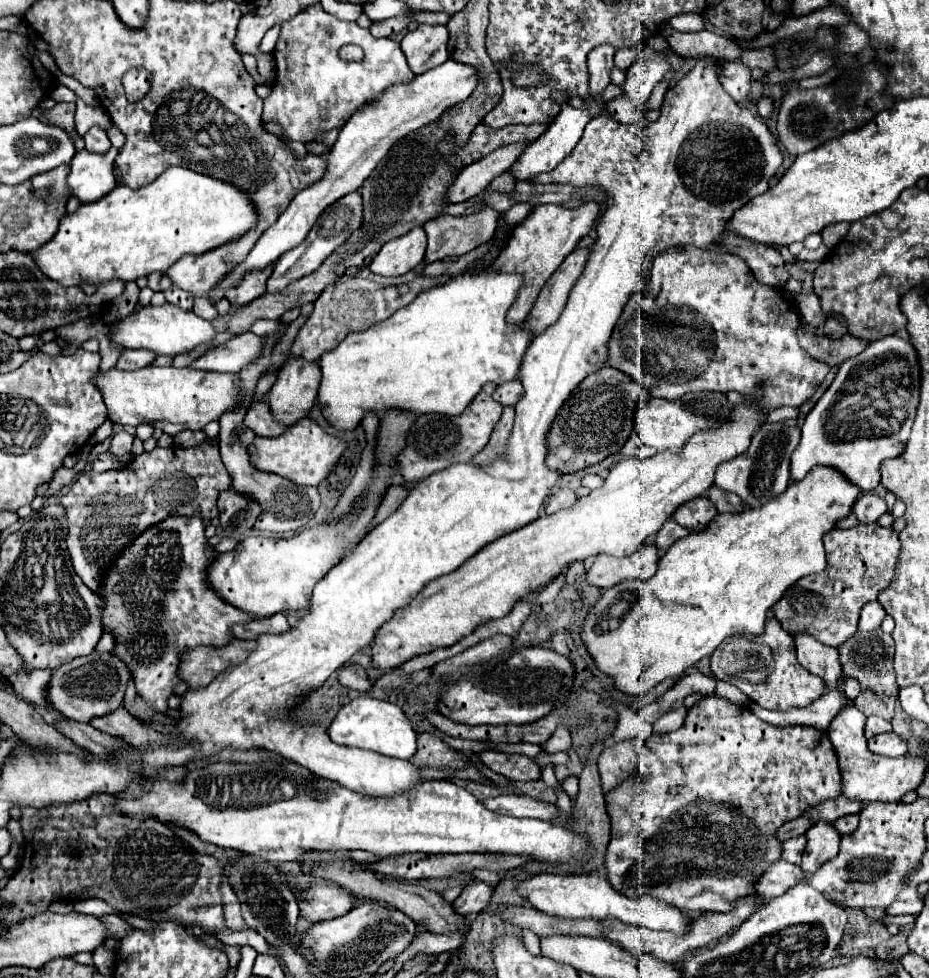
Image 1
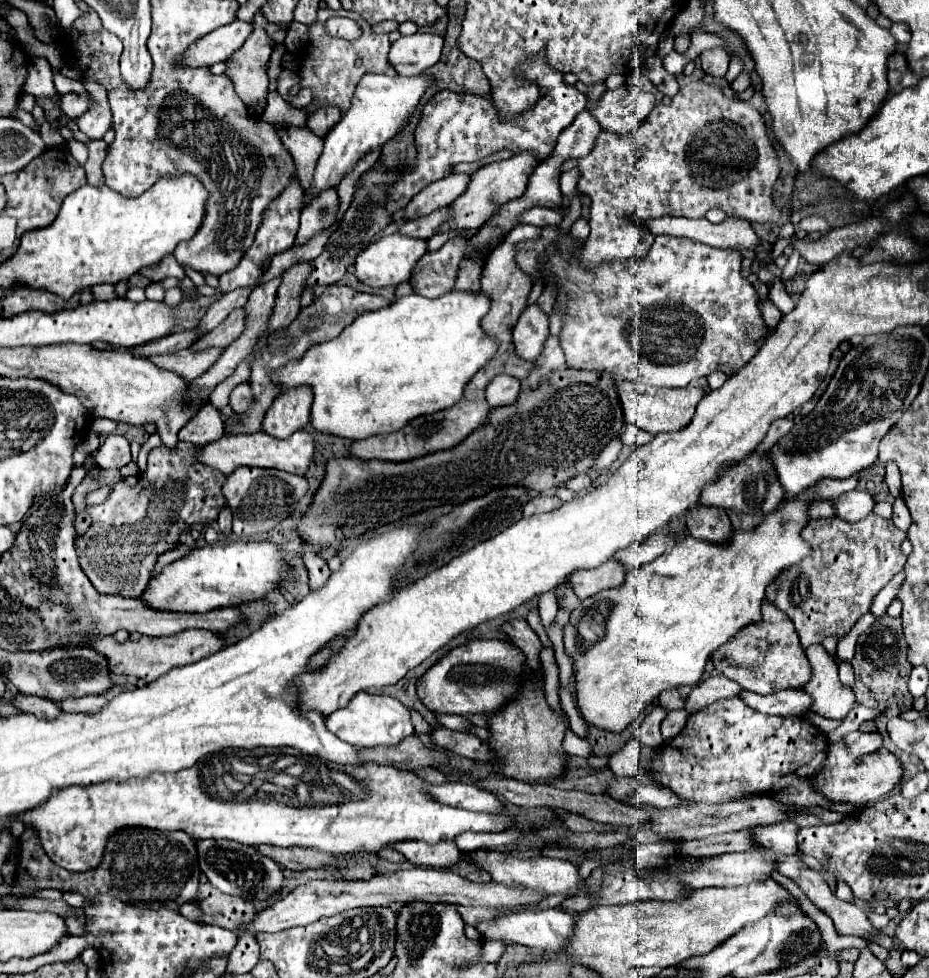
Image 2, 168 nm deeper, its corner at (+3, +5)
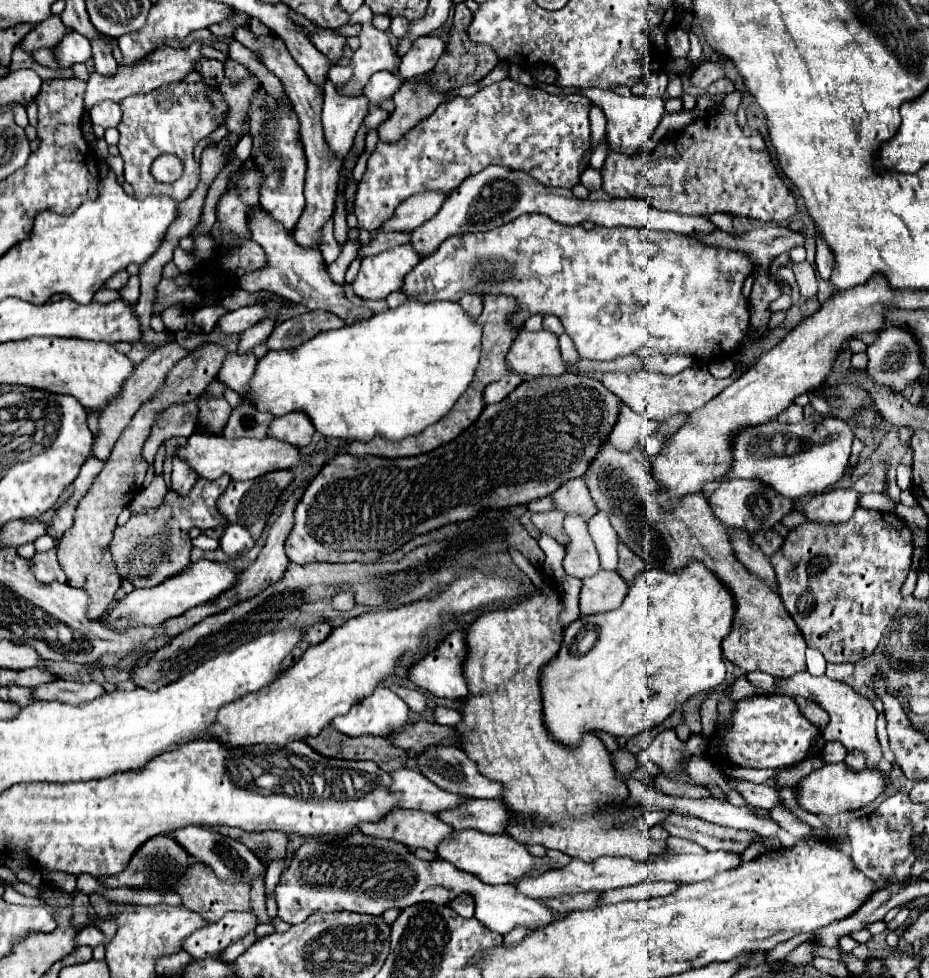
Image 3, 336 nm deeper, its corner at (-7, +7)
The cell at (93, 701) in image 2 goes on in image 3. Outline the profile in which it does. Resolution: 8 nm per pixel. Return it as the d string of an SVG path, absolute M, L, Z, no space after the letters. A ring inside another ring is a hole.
M56 680L34 688L36 700L58 700L66 704L84 704L102 696L104 688L96 682L78 682L78 680Z

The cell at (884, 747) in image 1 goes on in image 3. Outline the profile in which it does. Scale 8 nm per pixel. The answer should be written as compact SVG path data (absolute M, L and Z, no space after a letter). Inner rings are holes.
M850 748L848 754L846 754L846 760L844 760L852 770L862 770L864 766L868 766L866 762L866 754L862 750L856 750L856 748Z

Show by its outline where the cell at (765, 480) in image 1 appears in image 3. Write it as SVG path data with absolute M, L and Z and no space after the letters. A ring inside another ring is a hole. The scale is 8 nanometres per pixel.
M730 478L720 482L718 490L708 498L708 504L716 518L726 526L726 528L740 528L748 534L756 530L770 530L776 522L780 522L786 514L790 514L794 508L794 502L790 498L784 498L778 494L772 486L760 482L760 480L740 480L740 478Z

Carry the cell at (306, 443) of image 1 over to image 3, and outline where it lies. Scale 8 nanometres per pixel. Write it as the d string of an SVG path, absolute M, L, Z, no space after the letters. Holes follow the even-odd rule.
M192 434L188 438L188 442L178 448L180 458L184 458L186 462L190 462L190 466L198 472L198 476L202 478L218 478L222 474L230 474L232 480L252 480L258 478L266 472L272 470L290 470L292 466L296 466L302 460L302 452L300 448L276 440L276 438L240 438L240 440L230 440L224 436L214 436L214 434Z

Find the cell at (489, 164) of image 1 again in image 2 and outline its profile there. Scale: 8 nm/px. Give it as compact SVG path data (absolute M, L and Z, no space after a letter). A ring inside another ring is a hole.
M450 174L448 178L428 184L408 202L408 206L404 208L404 218L416 220L418 216L422 218L438 208L452 204L466 190L468 180L470 180L470 176L466 176L466 174Z

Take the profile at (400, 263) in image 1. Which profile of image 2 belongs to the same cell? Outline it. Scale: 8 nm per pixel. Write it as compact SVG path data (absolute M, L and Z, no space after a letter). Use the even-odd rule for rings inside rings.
M390 234L382 240L378 240L376 244L370 244L364 252L358 254L356 262L354 262L354 276L362 282L368 284L372 288L384 288L384 286L398 286L406 280L410 280L410 272L416 266L416 262L420 260L420 256L424 256L426 252L426 240L416 240L416 238L408 238L402 234Z

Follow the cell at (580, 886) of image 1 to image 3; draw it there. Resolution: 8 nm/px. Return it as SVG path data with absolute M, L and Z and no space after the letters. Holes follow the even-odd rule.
M460 830L454 832L452 838L448 838L444 844L438 846L438 856L442 860L448 860L456 868L480 876L488 884L512 884L518 878L530 874L532 870L538 870L542 866L552 864L548 856L536 858L528 852L528 848L520 842L516 842L508 834L484 834L476 830Z

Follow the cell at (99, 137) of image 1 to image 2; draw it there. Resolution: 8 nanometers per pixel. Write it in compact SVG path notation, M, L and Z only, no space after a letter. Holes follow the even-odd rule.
M82 80L82 84L88 90L88 94L92 96L94 106L88 112L84 112L76 124L78 124L80 132L88 134L94 140L100 140L112 124L112 112L110 112L110 104L106 98L106 88L102 88L102 84L98 84L94 80Z

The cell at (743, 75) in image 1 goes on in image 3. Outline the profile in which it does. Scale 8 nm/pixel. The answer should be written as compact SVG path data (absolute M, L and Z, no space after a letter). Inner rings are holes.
M702 62L694 72L692 72L692 84L698 88L708 88L712 82L724 78L724 62Z

